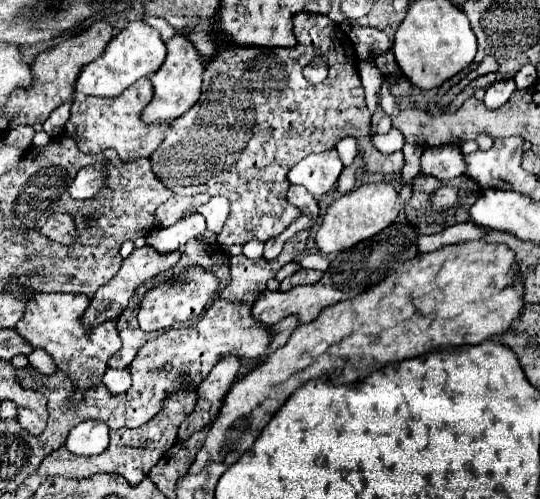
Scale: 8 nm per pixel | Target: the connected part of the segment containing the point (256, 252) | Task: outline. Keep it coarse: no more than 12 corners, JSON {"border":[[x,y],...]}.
{"border":[[247,242],[243,254],[247,258],[263,256],[263,242]]}

